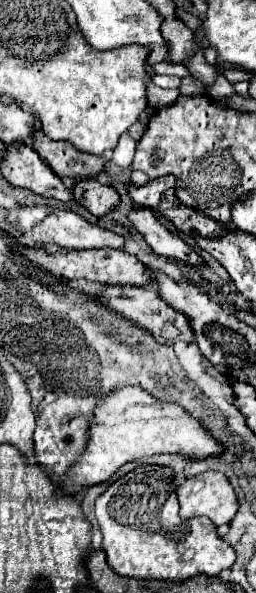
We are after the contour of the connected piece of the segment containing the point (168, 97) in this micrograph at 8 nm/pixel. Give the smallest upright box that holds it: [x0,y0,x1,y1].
[147,82,179,110]

